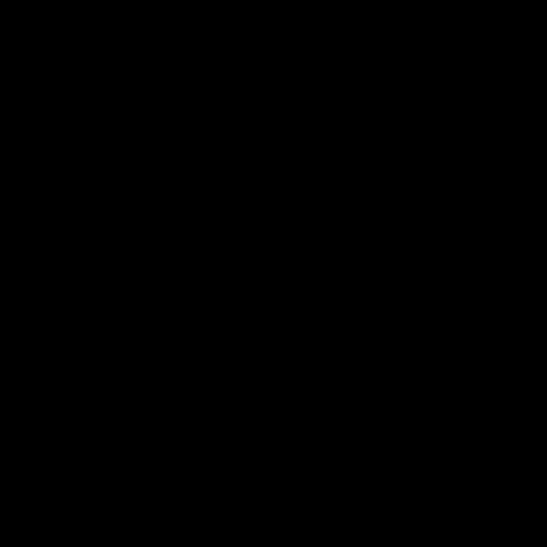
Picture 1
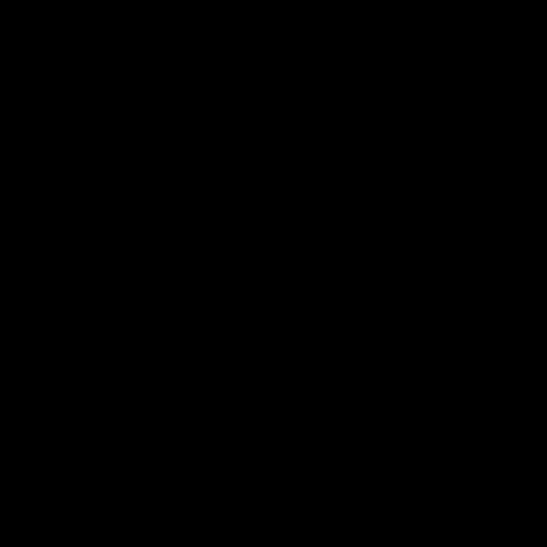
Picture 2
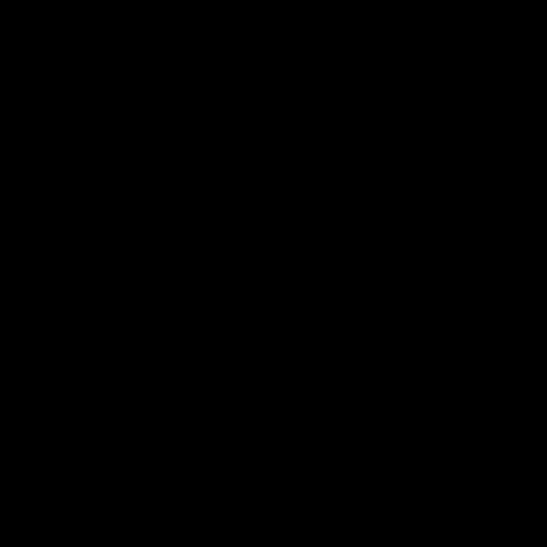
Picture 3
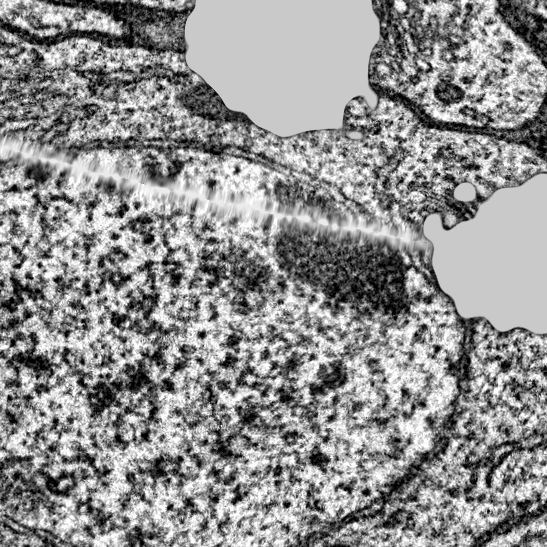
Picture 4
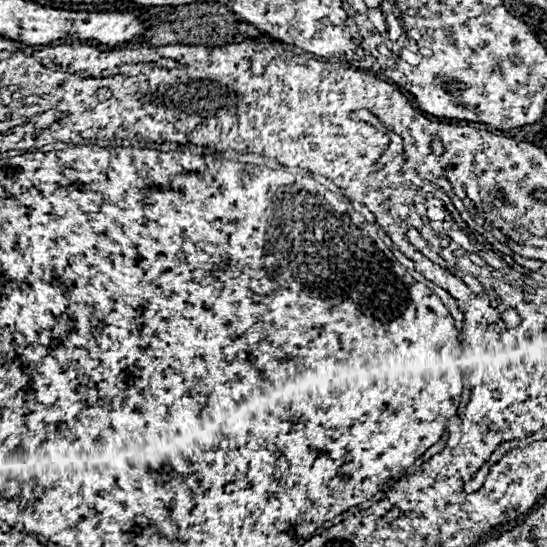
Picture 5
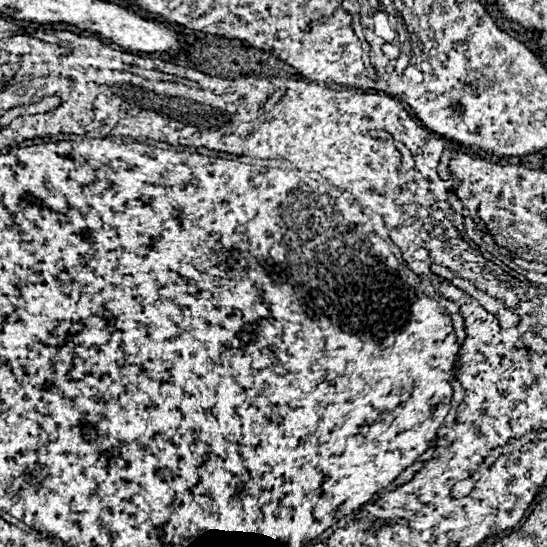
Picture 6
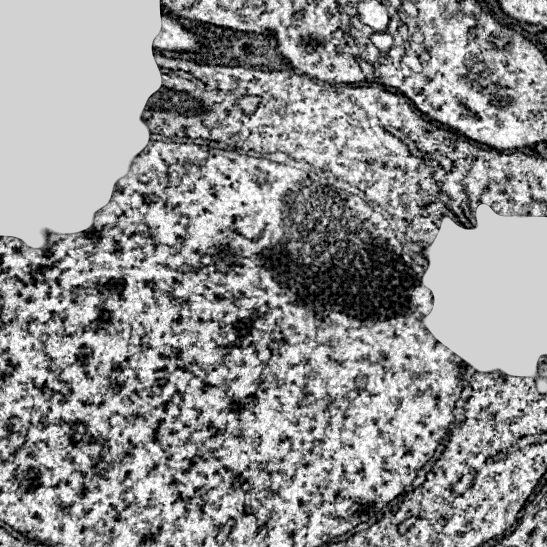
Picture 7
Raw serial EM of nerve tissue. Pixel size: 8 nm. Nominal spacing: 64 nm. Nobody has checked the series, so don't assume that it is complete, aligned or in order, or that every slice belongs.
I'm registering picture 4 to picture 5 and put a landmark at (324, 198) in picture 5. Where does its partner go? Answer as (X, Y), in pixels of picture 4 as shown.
(330, 204)

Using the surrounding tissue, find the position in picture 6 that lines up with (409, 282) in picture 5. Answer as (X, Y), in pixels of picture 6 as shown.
(411, 296)

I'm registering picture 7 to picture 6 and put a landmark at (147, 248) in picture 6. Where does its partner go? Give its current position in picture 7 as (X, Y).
(146, 249)

